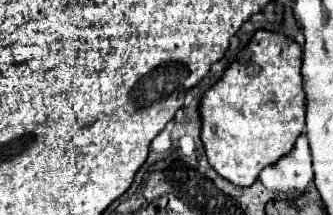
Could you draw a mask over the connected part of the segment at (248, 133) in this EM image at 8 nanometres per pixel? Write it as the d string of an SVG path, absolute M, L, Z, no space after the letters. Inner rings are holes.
M260 29L248 41L246 51L202 95L202 143L206 157L218 175L234 185L252 185L258 173L290 153L296 137L304 131L306 95L302 89L300 45L270 29Z

